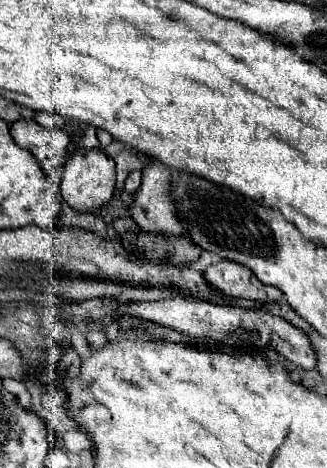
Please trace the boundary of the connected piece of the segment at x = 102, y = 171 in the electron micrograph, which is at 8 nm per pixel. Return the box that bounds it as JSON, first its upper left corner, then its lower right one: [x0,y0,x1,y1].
[60,147,116,213]

